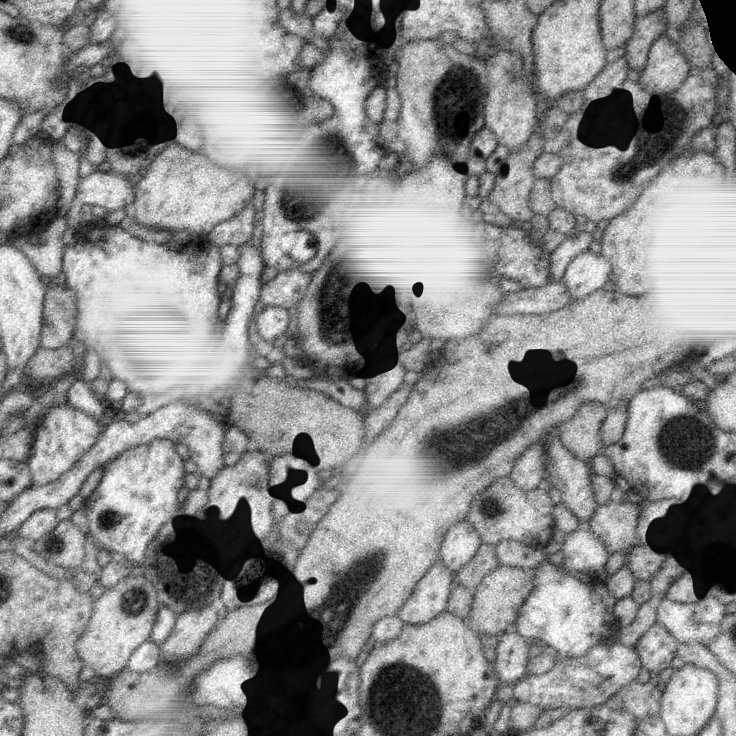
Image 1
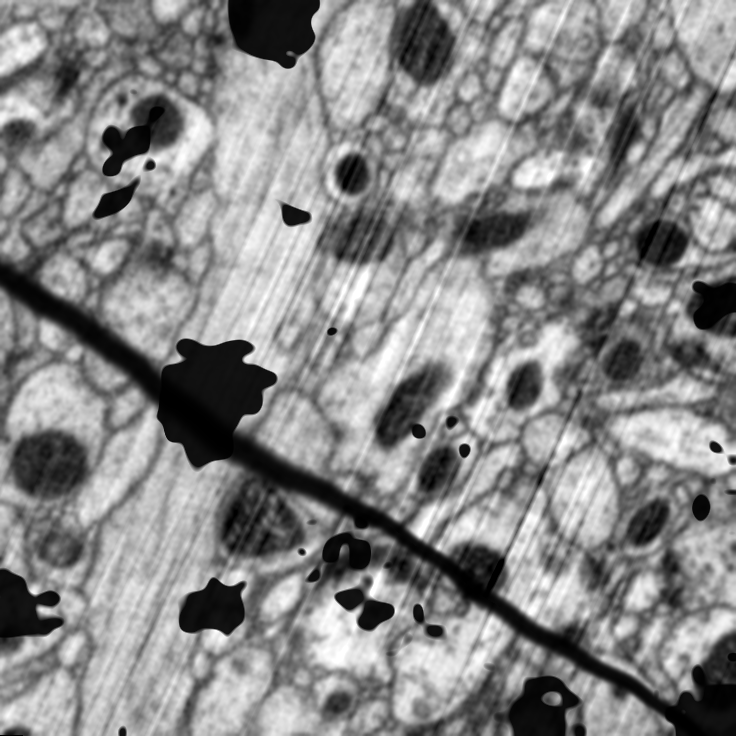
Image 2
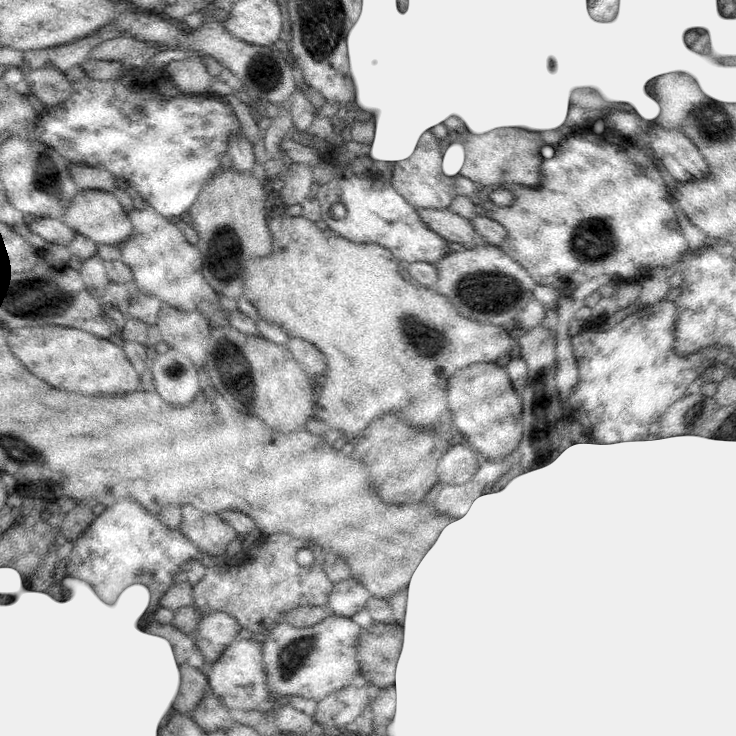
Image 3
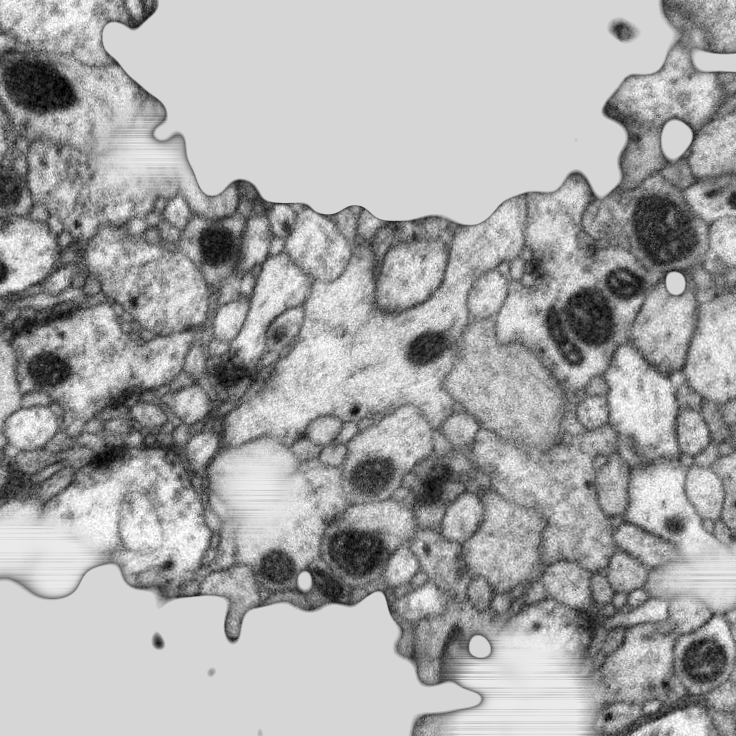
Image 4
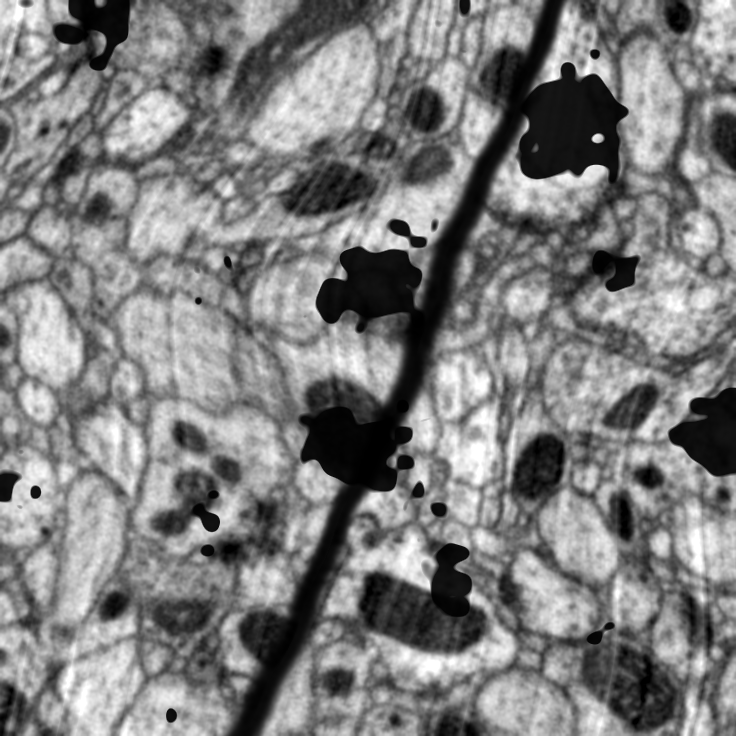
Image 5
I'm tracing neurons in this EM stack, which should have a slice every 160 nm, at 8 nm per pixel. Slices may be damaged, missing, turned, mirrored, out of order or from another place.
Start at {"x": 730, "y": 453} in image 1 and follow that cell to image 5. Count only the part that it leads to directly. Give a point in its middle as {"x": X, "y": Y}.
{"x": 148, "y": 127}

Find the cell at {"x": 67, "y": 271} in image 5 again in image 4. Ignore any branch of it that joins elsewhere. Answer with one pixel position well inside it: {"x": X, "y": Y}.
{"x": 610, "y": 486}

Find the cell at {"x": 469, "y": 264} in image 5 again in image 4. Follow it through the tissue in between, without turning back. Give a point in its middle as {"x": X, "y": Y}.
{"x": 200, "y": 449}

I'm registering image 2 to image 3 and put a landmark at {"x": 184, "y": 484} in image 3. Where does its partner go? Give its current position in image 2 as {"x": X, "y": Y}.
{"x": 233, "y": 189}

